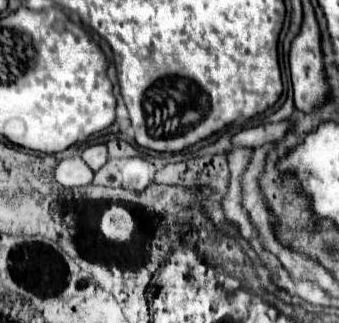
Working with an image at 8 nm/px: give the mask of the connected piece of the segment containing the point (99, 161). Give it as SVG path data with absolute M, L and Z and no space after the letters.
M100 143L100 145L92 145L92 147L84 149L82 159L84 159L94 171L98 171L100 167L104 167L104 165L108 163L108 149L106 149L104 143Z

